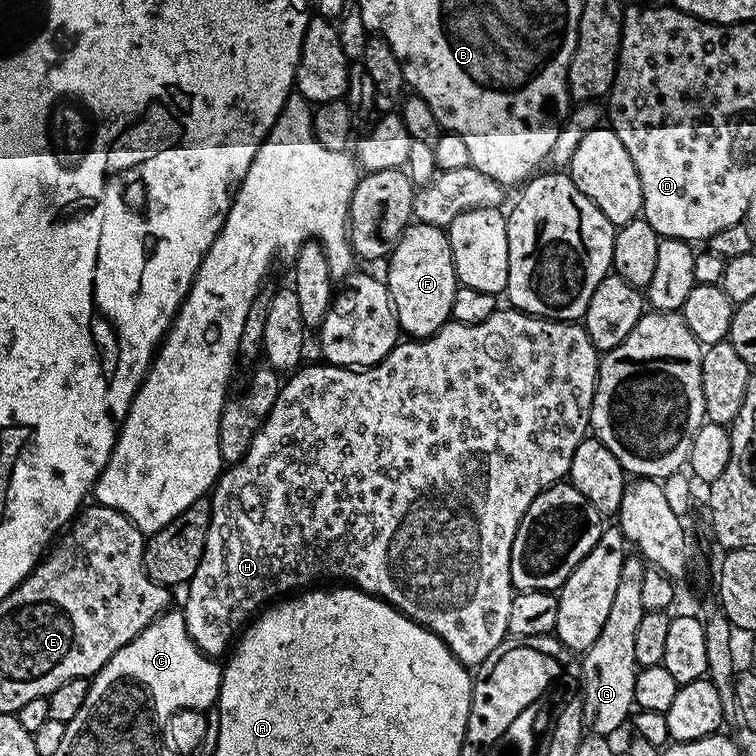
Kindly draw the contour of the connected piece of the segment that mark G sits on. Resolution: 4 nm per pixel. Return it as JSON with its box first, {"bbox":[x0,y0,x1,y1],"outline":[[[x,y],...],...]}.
{"bbox":[578,555,645,737],"outline":[[[625,555],[618,591],[614,593],[610,614],[606,614],[602,634],[594,638],[594,646],[590,646],[580,660],[578,699],[582,702],[585,725],[597,736],[611,737],[612,732],[618,731],[627,720],[629,723],[634,712],[634,682],[638,671],[634,658],[634,634],[645,614],[642,606],[645,567],[645,561],[639,555]]]}

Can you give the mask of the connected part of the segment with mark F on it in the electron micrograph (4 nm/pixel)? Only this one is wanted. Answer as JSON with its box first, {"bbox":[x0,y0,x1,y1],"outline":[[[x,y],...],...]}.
{"bbox":[387,222,458,338],"outline":[[[413,222],[402,234],[402,238],[394,246],[391,256],[387,257],[388,297],[392,300],[392,309],[396,312],[396,323],[401,333],[412,338],[423,338],[434,335],[441,326],[452,320],[454,294],[458,287],[454,258],[450,254],[450,242],[445,229],[435,228],[429,224]]]}

